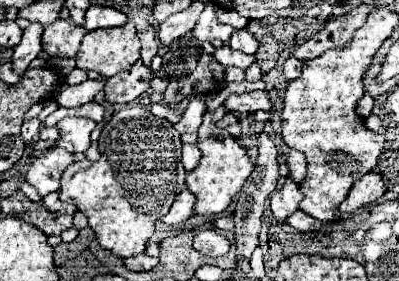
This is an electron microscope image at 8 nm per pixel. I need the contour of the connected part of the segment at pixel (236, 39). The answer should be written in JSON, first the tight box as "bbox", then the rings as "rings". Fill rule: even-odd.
{"bbox":[229,29,259,55],"rings":[[[241,29],[241,31],[235,31],[235,33],[231,35],[229,47],[235,49],[235,51],[241,51],[241,53],[245,53],[245,55],[255,55],[259,43],[257,43],[257,39],[255,39],[249,31]]]}

